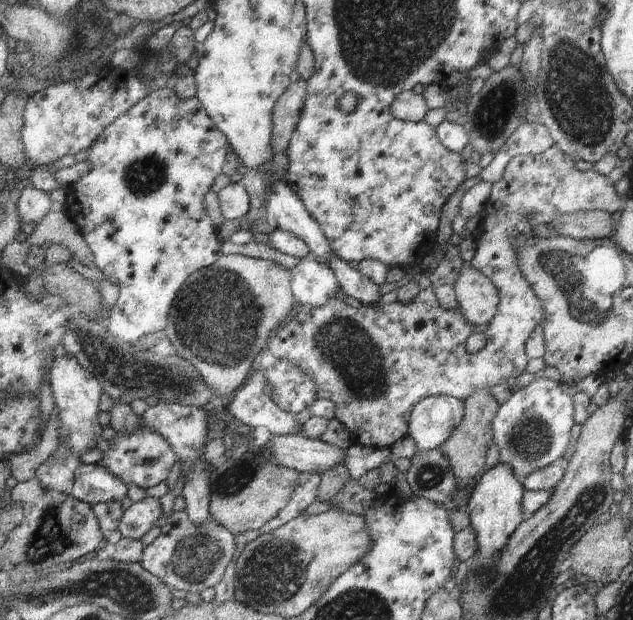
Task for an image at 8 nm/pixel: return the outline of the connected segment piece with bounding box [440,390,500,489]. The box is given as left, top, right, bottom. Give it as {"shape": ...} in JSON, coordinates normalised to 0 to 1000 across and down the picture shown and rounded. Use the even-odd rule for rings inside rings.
{"shape":[[[754,629],[741,644],[735,645],[733,658],[736,661],[733,681],[722,690],[716,705],[695,724],[711,740],[709,745],[728,789],[744,784],[765,763],[763,752],[766,752],[769,726],[773,726],[773,719],[780,716],[777,682],[784,674],[790,653],[774,631]]]}

